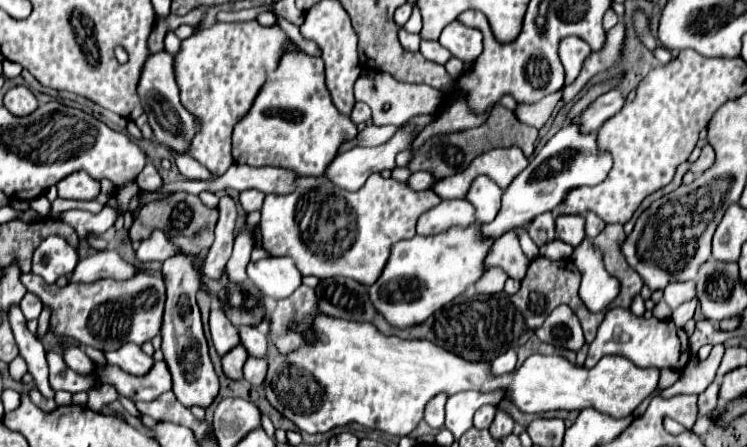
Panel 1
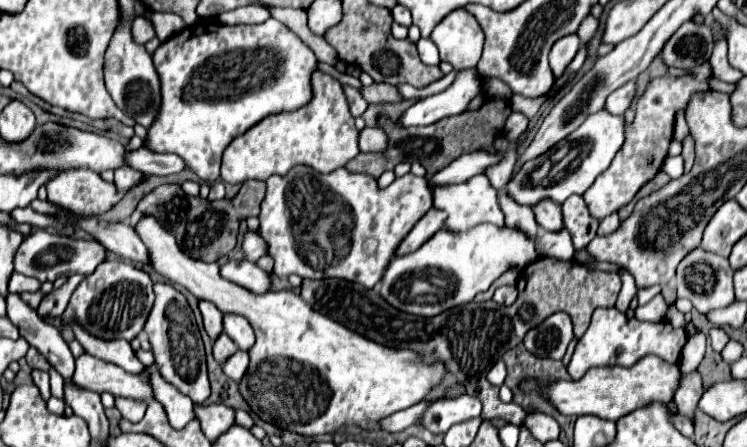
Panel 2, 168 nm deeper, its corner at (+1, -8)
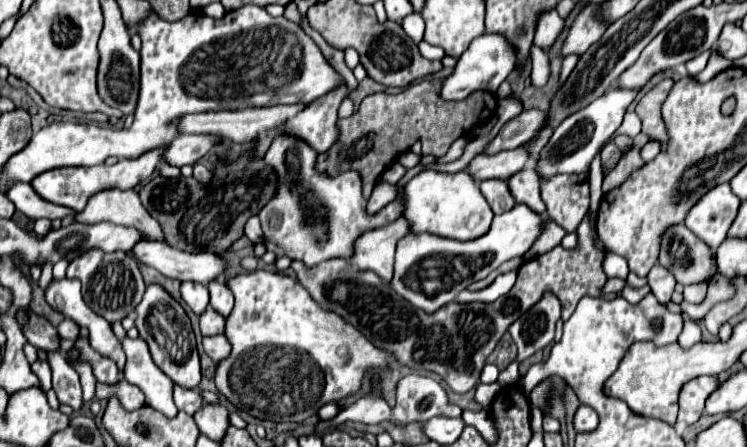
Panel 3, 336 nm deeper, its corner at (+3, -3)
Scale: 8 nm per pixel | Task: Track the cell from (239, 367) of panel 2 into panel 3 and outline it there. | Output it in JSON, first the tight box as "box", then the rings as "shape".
{"box":[202,335,230,363],"shape":[[[222,335],[202,337],[202,347],[204,347],[204,351],[212,357],[214,363],[218,363],[222,357],[226,357],[226,353],[230,353],[230,343],[228,343],[226,337],[222,337]]]}

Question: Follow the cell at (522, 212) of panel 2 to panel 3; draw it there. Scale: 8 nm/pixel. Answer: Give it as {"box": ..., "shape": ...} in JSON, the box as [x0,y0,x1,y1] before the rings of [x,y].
{"box":[480,179,514,215],"shape":[[[502,179],[482,181],[480,191],[496,215],[514,207],[514,197],[510,197],[510,191],[506,189],[506,181],[502,181]]]}

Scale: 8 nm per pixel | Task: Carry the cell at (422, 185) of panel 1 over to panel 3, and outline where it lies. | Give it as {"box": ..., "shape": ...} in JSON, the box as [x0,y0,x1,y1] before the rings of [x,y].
{"box":[484,109,548,153],"shape":[[[528,109],[522,111],[518,117],[504,123],[500,133],[494,137],[494,141],[486,147],[484,153],[498,153],[506,149],[518,149],[526,141],[530,141],[544,125],[548,123],[548,113],[540,109]]]}

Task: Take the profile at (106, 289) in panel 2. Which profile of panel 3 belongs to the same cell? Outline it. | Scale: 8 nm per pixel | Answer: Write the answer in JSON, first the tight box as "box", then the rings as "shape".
{"box":[66,249,146,321],"shape":[[[88,249],[70,261],[66,277],[80,279],[84,301],[106,321],[122,321],[126,315],[130,315],[142,301],[146,289],[138,269],[138,261],[124,251],[100,253],[100,249]]]}

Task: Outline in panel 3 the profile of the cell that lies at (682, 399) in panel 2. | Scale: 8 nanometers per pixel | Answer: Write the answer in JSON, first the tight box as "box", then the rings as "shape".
{"box":[676,377,718,431],"shape":[[[696,377],[692,381],[688,381],[682,391],[680,391],[680,411],[678,411],[678,419],[676,419],[676,431],[684,431],[688,425],[696,423],[702,413],[704,413],[704,401],[706,397],[718,387],[718,379],[716,377]]]}

